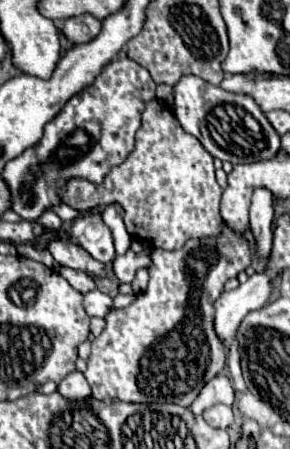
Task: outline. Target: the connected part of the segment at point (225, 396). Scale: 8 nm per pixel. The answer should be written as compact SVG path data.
M217 374L215 378L211 378L203 390L199 392L199 396L195 398L195 402L191 404L191 412L193 414L201 414L205 408L213 406L213 404L227 404L231 406L235 400L235 392L231 386L231 380L223 374Z

